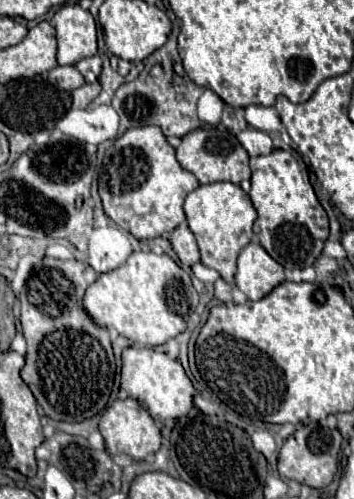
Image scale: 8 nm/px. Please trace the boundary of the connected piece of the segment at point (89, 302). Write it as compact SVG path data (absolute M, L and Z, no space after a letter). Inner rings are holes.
M132 252L126 264L98 276L86 290L84 308L98 326L114 328L140 346L158 346L186 330L190 286L190 276L168 254Z

